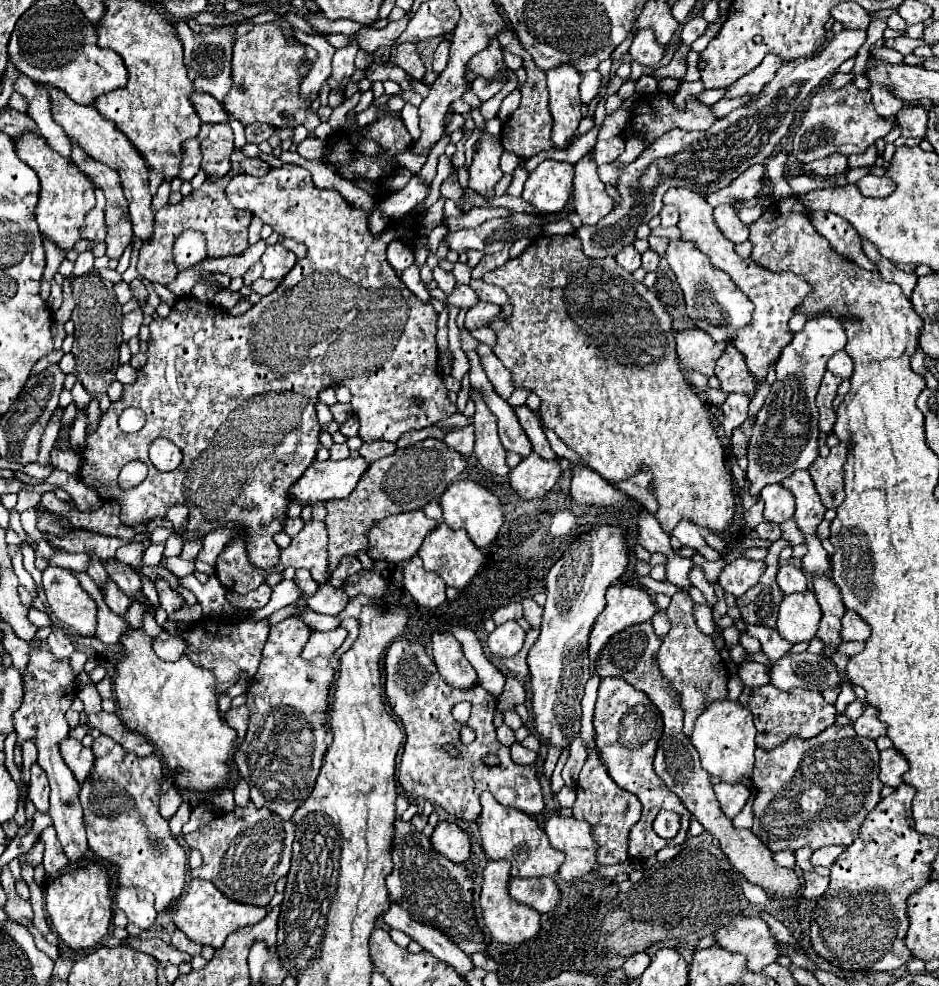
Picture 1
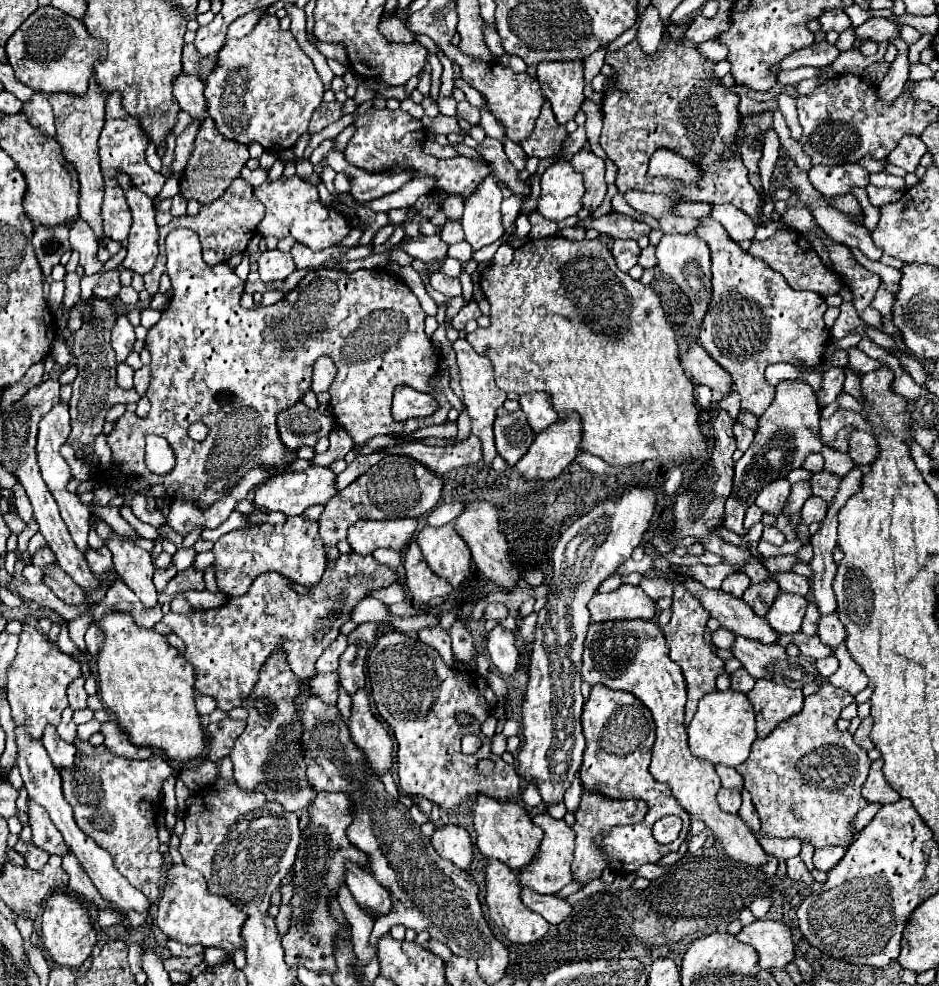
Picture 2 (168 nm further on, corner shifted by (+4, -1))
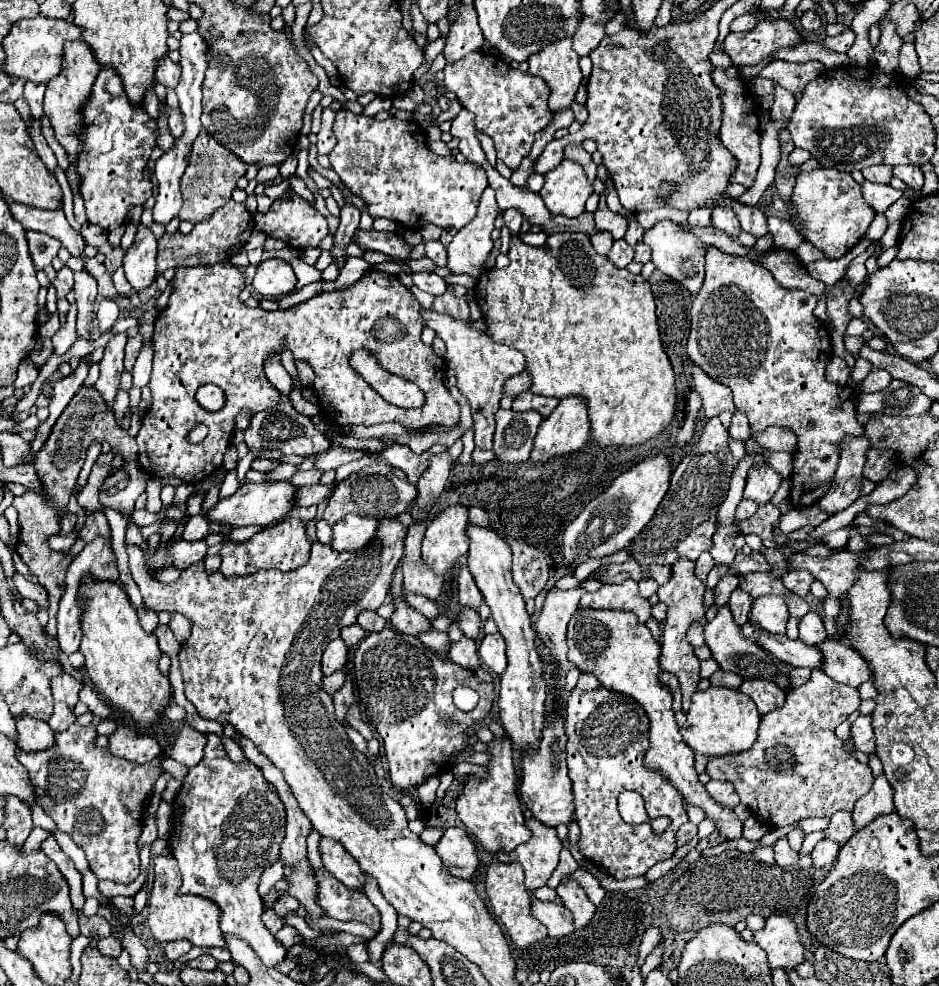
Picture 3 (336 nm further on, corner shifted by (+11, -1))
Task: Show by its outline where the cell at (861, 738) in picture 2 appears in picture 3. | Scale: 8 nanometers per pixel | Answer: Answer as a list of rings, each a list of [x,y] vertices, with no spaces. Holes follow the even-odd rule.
[[[860,715],[852,723],[852,737],[858,751],[870,755],[874,753],[874,731],[872,731],[872,715]]]

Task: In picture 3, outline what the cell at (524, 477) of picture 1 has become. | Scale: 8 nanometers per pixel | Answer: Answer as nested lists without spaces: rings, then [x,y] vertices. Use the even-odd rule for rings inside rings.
[[[566,397],[560,401],[560,405],[552,411],[550,417],[544,419],[544,423],[540,425],[540,431],[536,435],[536,443],[532,449],[532,461],[550,461],[558,455],[568,455],[568,453],[576,453],[584,447],[584,443],[588,441],[588,433],[590,433],[590,417],[588,417],[588,405],[582,397]]]

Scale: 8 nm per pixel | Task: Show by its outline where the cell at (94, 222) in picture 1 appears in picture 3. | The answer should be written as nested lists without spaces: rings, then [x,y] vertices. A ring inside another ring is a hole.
[[[78,271],[74,273],[74,293],[76,293],[76,307],[78,307],[78,321],[76,321],[76,333],[80,339],[90,339],[92,327],[94,327],[94,303],[96,303],[96,279],[86,273]]]

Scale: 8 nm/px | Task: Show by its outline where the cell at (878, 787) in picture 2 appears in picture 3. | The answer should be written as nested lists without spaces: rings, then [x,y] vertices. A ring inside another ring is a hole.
[[[884,775],[876,777],[874,785],[872,785],[872,791],[868,791],[868,795],[864,795],[862,799],[856,801],[856,807],[852,811],[854,831],[860,831],[862,827],[870,825],[880,815],[894,813],[892,795],[894,795],[894,789],[886,781],[886,777]]]

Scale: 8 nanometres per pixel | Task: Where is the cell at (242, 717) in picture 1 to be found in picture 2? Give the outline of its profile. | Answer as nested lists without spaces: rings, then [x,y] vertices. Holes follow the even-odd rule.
[[[225,717],[223,721],[217,721],[217,723],[209,723],[207,733],[211,737],[211,743],[209,743],[207,757],[211,761],[219,761],[219,759],[229,757],[231,747],[235,745],[235,741],[243,733],[243,729],[245,729],[245,721],[229,719],[229,717]]]

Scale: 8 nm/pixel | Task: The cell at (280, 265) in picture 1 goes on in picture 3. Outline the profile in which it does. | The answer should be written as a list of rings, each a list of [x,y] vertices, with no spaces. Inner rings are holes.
[[[264,259],[252,279],[252,287],[262,297],[282,297],[294,291],[296,281],[290,263],[282,259]]]

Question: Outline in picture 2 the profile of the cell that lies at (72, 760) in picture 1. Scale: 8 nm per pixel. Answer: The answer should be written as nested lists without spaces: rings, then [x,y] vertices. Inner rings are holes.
[[[47,727],[47,731],[43,731],[41,743],[47,749],[47,753],[57,769],[73,769],[75,767],[77,749],[73,743],[65,743],[63,739],[59,739],[55,727]]]

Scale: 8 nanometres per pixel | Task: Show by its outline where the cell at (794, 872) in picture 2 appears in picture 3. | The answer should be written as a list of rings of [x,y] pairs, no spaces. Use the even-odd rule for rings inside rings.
[[[780,837],[774,843],[774,859],[780,867],[788,867],[788,865],[798,865],[798,853],[790,849],[786,837]]]

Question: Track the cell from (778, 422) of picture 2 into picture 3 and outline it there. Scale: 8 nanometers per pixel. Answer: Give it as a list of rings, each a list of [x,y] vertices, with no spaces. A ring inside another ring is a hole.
[[[746,455],[734,469],[732,481],[730,481],[730,491],[726,501],[722,503],[720,511],[718,511],[718,529],[716,535],[712,539],[712,547],[710,547],[710,555],[714,557],[716,563],[724,563],[730,565],[736,557],[736,547],[734,547],[734,539],[738,535],[732,535],[732,519],[736,513],[738,503],[742,501],[742,493],[744,493],[744,479],[748,475],[748,469],[752,469],[754,465],[764,465],[766,459],[762,455]]]

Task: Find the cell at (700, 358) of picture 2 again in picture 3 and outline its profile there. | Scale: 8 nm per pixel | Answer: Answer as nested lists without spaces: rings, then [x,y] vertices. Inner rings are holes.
[[[692,367],[692,377],[694,377],[694,389],[702,395],[704,419],[718,417],[722,411],[730,411],[730,413],[736,411],[732,393],[728,391],[728,387],[716,383],[706,373],[702,373],[698,367]]]

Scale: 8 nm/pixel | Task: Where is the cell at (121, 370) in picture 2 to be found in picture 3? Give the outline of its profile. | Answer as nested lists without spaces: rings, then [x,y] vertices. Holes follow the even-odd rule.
[[[124,389],[118,391],[116,395],[116,403],[114,403],[114,417],[116,417],[116,423],[120,429],[128,431],[130,429],[130,405],[128,405],[128,393]]]

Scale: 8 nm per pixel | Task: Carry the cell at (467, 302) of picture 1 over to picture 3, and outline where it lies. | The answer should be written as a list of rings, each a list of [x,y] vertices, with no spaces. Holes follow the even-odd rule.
[[[418,271],[418,273],[412,273],[412,279],[414,279],[414,285],[430,295],[440,295],[446,291],[446,283],[442,277],[438,277],[436,273],[430,273],[430,271]]]

